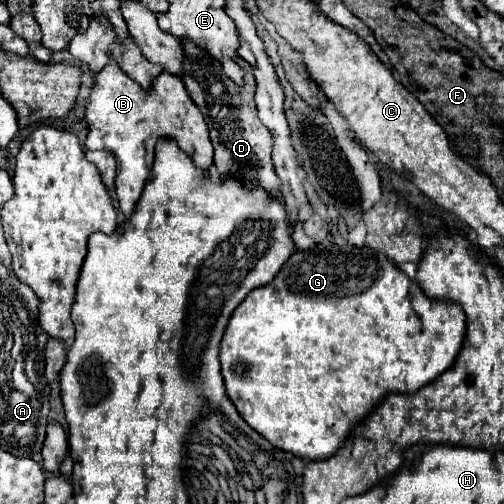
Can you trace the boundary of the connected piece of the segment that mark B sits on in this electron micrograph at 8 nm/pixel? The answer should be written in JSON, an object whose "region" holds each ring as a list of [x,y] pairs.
{"region":[[[110,62],[94,78],[94,88],[86,104],[86,122],[86,150],[108,150],[116,156],[116,194],[124,216],[132,216],[136,210],[154,164],[154,146],[160,138],[176,140],[196,168],[204,172],[214,170],[214,148],[204,116],[188,96],[184,82],[166,70],[154,80],[152,90],[144,92],[118,68],[118,64]]]}

